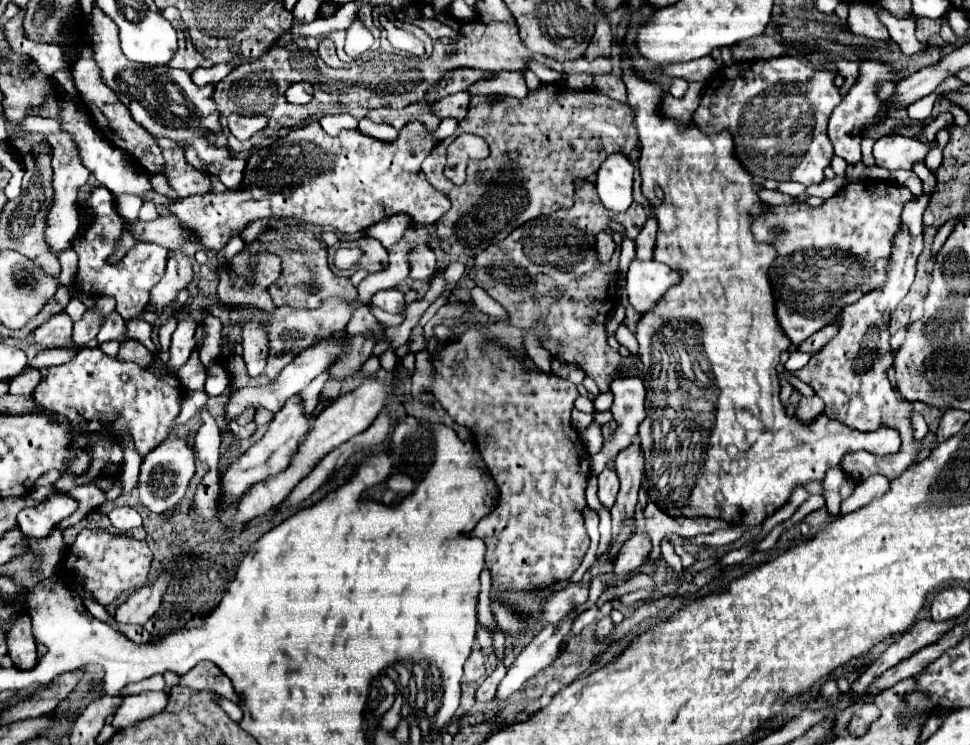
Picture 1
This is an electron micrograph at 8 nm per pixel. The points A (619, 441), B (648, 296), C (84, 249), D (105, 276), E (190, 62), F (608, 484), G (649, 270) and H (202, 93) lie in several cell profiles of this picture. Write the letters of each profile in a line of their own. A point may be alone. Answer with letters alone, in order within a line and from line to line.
A
B G
C D
E
F
H

